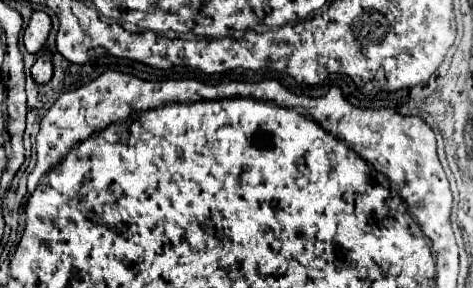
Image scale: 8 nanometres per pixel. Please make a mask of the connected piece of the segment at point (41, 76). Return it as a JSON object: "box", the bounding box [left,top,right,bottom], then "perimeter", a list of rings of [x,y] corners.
{"box":[31,53,53,83],"perimeter":[[[41,53],[35,61],[35,65],[31,67],[31,77],[35,83],[47,83],[53,75],[53,65],[51,65],[51,57],[47,53]]]}

